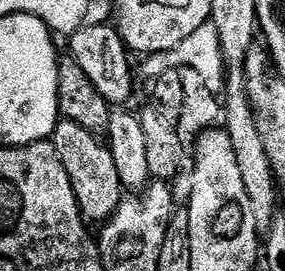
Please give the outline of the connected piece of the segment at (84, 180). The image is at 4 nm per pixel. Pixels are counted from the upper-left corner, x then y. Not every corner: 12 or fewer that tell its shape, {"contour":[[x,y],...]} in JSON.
{"contour":[[58,120],[51,140],[82,218],[108,221],[127,193],[108,144]]}

